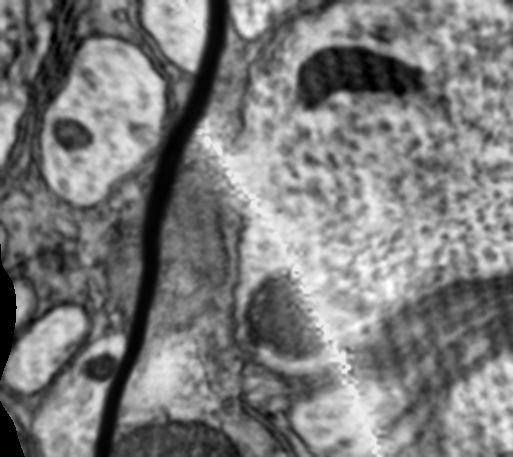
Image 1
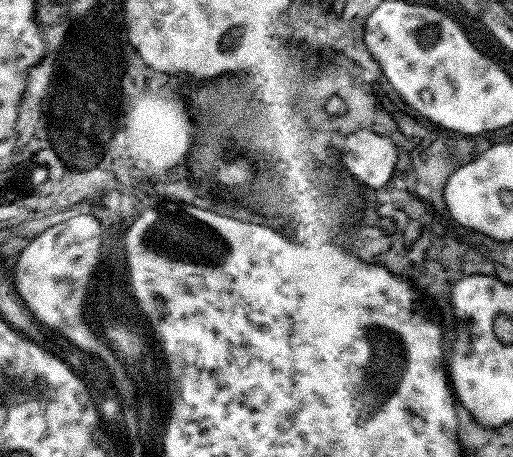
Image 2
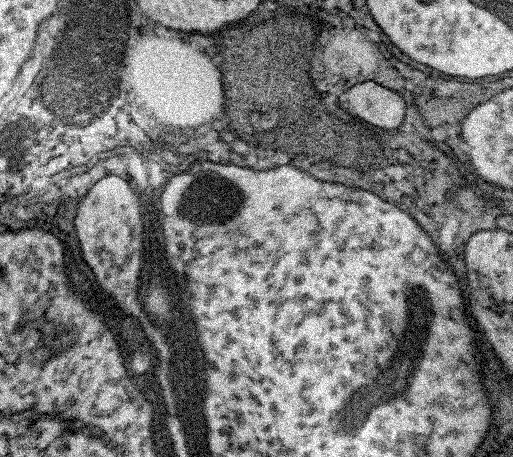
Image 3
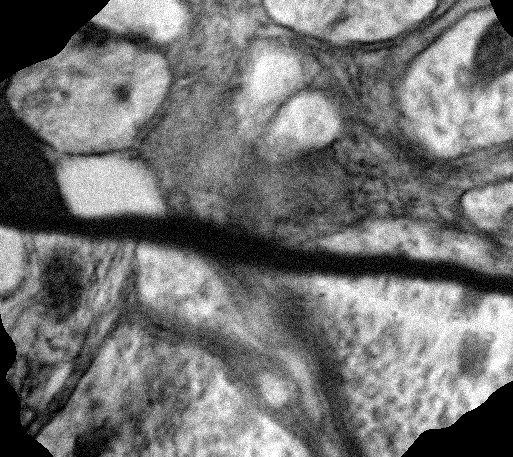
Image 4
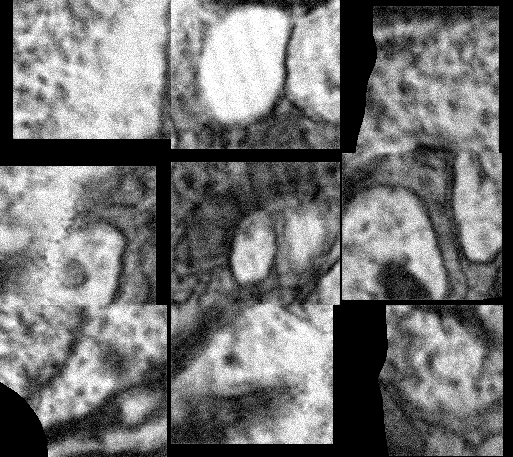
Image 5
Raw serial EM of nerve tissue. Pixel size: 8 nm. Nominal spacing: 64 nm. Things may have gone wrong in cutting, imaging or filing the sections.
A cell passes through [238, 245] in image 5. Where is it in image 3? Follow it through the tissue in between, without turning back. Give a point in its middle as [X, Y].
[369, 101]

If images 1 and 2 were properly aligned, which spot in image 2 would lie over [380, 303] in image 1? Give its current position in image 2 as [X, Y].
[164, 320]

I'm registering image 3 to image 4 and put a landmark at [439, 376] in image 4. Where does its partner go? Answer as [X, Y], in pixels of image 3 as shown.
[311, 426]

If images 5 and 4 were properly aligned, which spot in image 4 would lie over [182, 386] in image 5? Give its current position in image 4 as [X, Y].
[253, 332]

